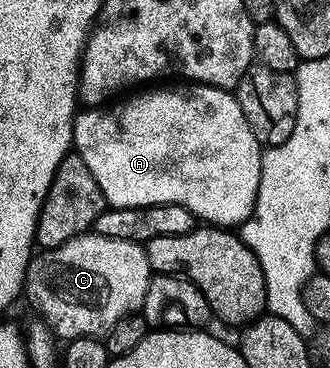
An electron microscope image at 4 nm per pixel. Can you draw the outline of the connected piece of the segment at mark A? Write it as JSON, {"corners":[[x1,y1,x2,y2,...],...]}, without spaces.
{"corners":[[190,83,185,87,187,89,154,89,151,93,138,91,133,94,135,97,131,101,122,101,119,105,111,104,109,107,83,108,74,118,73,152,78,153,80,159,84,159,84,163,88,163,92,175,96,175,96,183,100,183,100,191,104,191,107,206,115,209,139,209,145,205,176,203,180,207,188,207,190,214,199,222,209,223,214,227,240,227,254,210,262,179,264,146,256,139,252,127,248,127,248,119,244,119,244,111,240,111,240,103,233,92,197,83]]}

